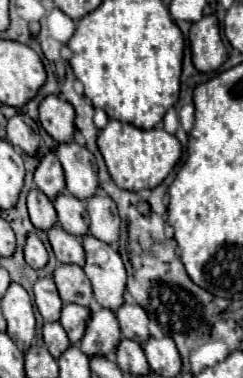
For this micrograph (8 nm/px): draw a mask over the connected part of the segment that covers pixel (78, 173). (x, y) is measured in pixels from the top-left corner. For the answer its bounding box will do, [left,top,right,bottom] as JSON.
[58,142,98,200]

